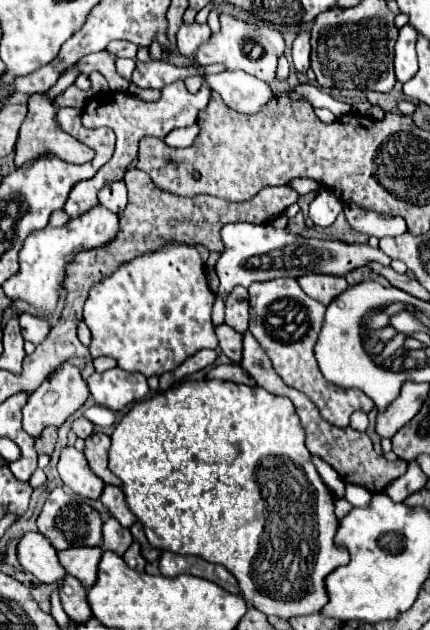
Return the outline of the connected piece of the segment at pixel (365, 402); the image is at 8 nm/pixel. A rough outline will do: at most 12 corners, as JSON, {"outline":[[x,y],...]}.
{"outline":[[296,280],[248,288],[250,332],[276,374],[330,424],[374,402],[326,382],[326,306]]}

